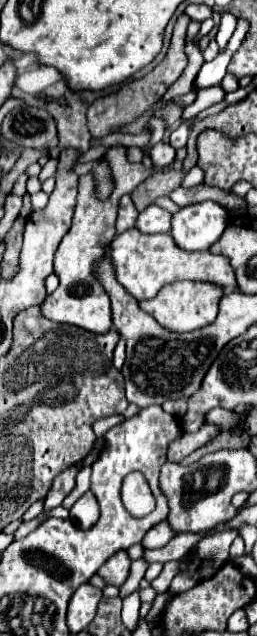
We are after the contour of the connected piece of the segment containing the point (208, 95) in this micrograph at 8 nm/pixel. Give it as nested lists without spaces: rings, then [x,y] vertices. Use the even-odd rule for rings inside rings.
[[[216,85],[216,87],[208,87],[208,89],[202,89],[202,93],[198,93],[196,101],[194,101],[192,105],[188,105],[188,107],[182,111],[182,121],[188,121],[188,119],[192,119],[194,115],[198,115],[200,111],[204,111],[206,107],[220,103],[220,101],[224,99],[224,95],[226,95],[226,93],[222,91],[220,85]]]

